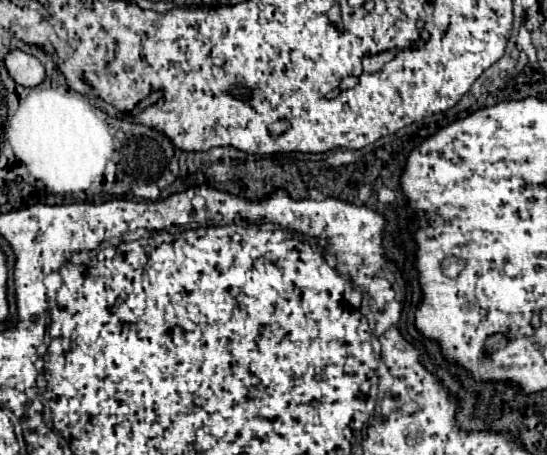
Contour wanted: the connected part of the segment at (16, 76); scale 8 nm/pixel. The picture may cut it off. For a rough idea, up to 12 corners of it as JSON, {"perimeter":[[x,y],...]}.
{"perimeter":[[24,51],[6,55],[6,69],[24,87],[46,77],[44,65]]}

